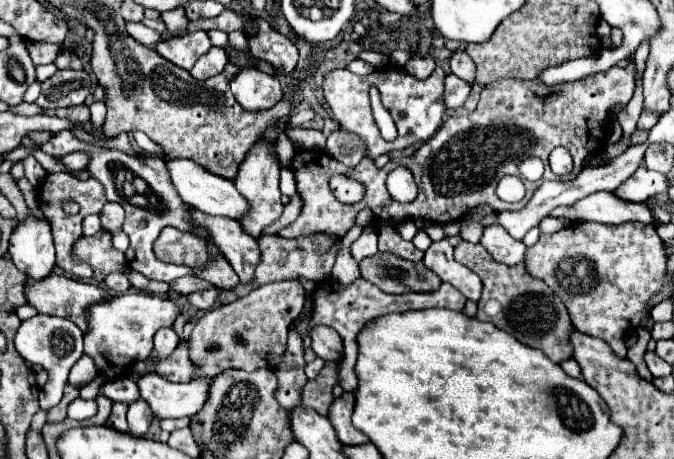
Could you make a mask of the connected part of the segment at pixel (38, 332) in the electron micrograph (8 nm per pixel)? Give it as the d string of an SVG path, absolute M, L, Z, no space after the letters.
M37 314L37 316L21 322L17 336L15 336L15 348L27 362L41 364L43 370L49 374L49 382L41 389L43 395L39 395L40 408L49 410L49 408L57 406L63 398L69 370L83 356L83 332L81 332L81 328L65 318Z

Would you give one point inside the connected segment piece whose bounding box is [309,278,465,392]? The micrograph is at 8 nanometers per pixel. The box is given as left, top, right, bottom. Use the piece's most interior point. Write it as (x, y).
(345, 308)

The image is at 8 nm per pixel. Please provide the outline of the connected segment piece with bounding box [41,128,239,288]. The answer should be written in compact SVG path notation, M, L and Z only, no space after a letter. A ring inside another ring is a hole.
M61 130L55 132L49 142L45 142L41 146L43 152L51 154L51 156L63 156L63 154L71 154L71 152L85 152L89 156L89 164L87 164L87 172L91 178L99 180L105 188L105 196L109 202L117 202L125 208L125 224L123 224L123 232L129 236L131 246L125 252L127 258L127 266L135 272L141 272L143 276L151 278L151 280L161 280L161 282L173 282L179 276L185 274L195 274L201 276L221 288L233 288L235 284L239 284L239 276L235 276L235 270L231 268L231 264L227 264L221 256L221 252L217 252L215 244L211 244L211 240L207 240L207 232L199 232L199 228L187 228L187 220L183 222L183 200L179 200L179 194L175 192L175 188L171 188L171 182L167 180L167 170L165 170L165 160L161 156L149 156L149 154L139 154L139 156L131 156L123 150L117 148L105 148L105 146L97 146L97 144L89 144L79 140L73 130ZM135 178L143 178L147 182L147 190L139 192L135 188ZM165 226L175 226L179 230L187 230L187 232L195 232L197 236L203 236L209 242L209 252L211 252L211 262L199 270L199 272L191 272L189 268L175 268L173 264L165 264L161 260L155 258L153 252L153 242L157 240L159 232Z

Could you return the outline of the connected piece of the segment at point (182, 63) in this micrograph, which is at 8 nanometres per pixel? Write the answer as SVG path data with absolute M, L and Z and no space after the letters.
M201 30L191 32L189 36L179 40L161 40L155 46L159 56L163 56L165 60L173 62L183 70L191 70L193 64L199 60L199 56L207 54L209 48L211 48L211 40Z

